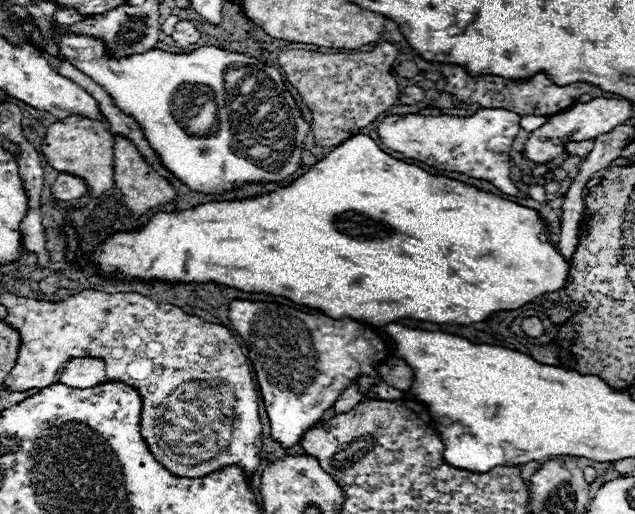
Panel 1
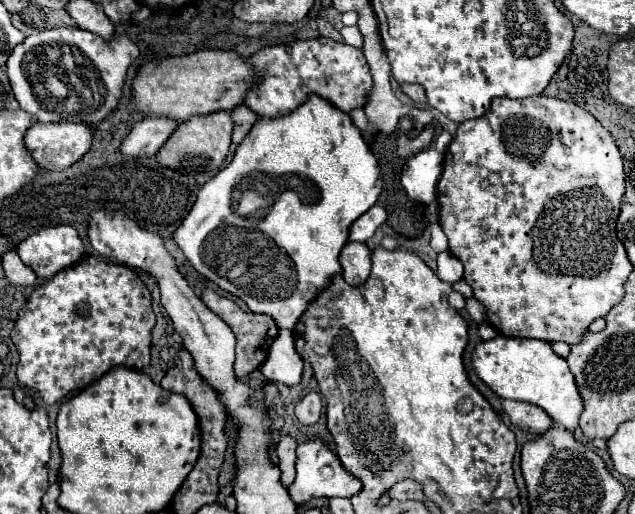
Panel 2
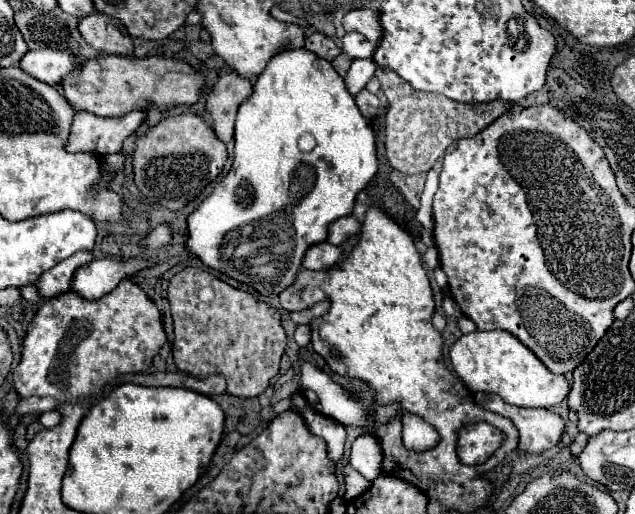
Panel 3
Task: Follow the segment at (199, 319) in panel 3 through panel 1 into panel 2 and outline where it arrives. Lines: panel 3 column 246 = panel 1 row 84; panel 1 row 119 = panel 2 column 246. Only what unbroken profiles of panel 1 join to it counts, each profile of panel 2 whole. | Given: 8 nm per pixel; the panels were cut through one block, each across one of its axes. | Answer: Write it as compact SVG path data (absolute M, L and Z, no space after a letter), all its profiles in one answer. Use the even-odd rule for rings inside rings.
M204 290L202 294L202 300L204 304L220 318L226 320L226 324L234 330L236 334L236 376L242 378L246 376L248 372L252 370L258 370L262 366L262 362L266 360L266 354L268 350L264 348L266 344L266 338L268 338L268 330L274 326L276 328L276 334L278 334L278 326L274 324L272 316L266 316L266 314L254 314L254 312L244 312L236 302L232 302L230 298L224 298L220 294L216 294L214 290Z

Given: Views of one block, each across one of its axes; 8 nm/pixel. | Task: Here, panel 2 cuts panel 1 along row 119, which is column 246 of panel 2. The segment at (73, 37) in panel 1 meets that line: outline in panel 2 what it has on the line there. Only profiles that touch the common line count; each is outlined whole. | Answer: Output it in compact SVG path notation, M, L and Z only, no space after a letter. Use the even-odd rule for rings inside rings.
M308 96L308 100L288 116L256 120L248 138L236 148L232 164L222 168L200 188L174 240L204 278L242 298L252 312L272 316L278 328L292 330L306 306L328 280L340 272L338 254L348 242L350 224L378 200L380 184L376 184L376 180L378 160L352 118L332 108L322 96ZM292 174L298 176L292 178ZM284 178L292 182L282 184Z

